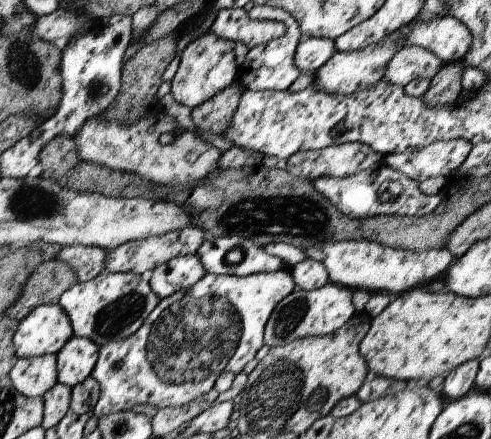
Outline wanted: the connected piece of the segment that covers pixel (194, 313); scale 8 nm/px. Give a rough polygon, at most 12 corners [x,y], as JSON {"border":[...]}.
{"border":[[290,269],[206,274],[99,347],[97,418],[182,407],[264,346]]}

